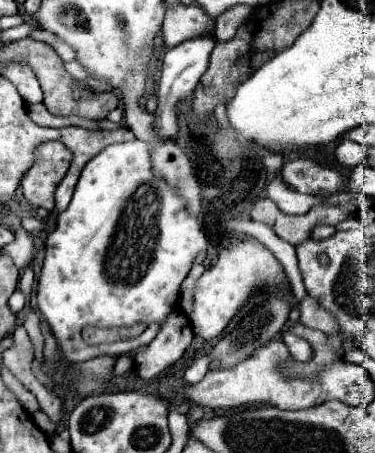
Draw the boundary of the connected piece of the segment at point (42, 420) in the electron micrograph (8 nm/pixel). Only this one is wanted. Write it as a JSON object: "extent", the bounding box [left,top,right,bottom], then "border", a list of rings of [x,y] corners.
{"extent":[33,411,55,437],"border":[[[37,411],[37,413],[33,415],[33,419],[35,419],[35,423],[41,427],[41,431],[43,431],[43,433],[47,433],[49,437],[51,437],[51,435],[55,435],[55,423],[53,423],[45,413]]]}

